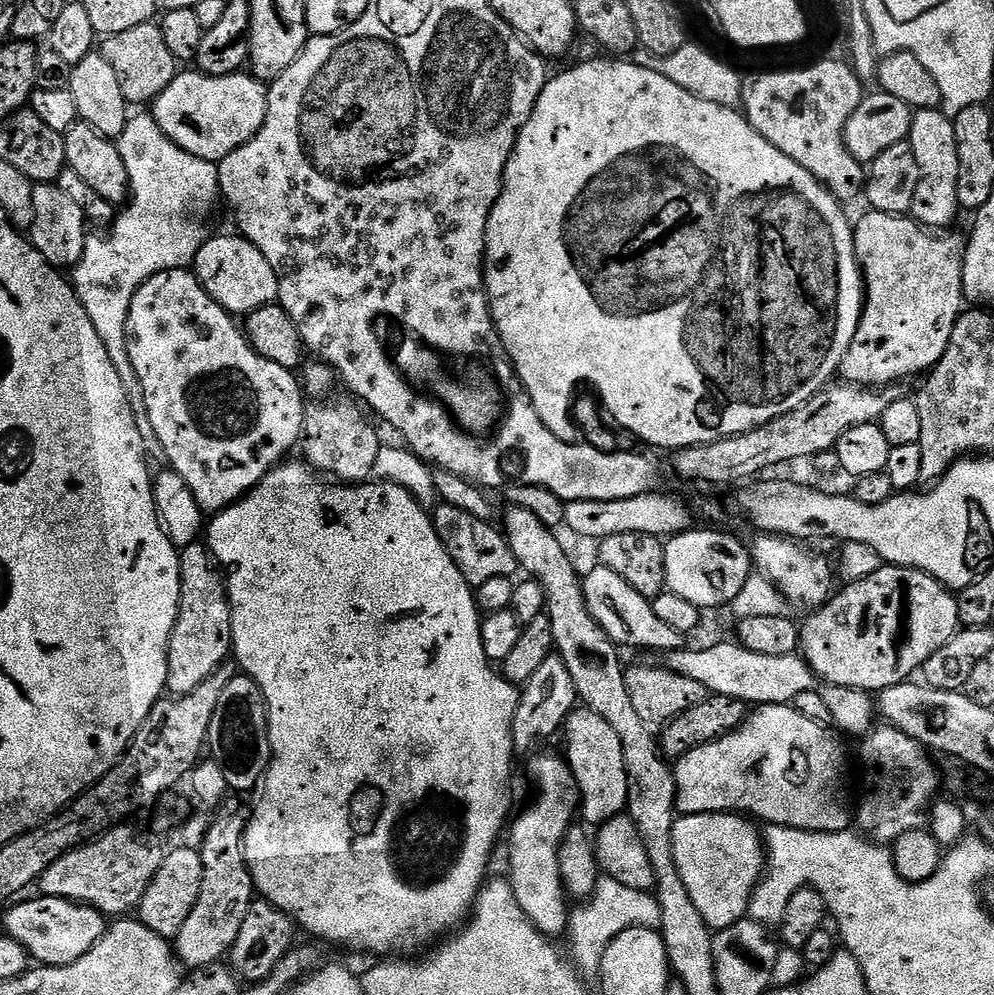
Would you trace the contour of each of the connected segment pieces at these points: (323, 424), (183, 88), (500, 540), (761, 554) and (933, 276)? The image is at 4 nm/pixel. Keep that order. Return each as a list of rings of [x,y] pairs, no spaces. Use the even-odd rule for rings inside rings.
[[[332,399],[309,403],[304,409],[303,459],[309,468],[336,482],[362,484],[371,481],[374,458],[378,458],[378,450],[382,447],[380,432],[364,417],[365,409],[355,399]]]
[[[199,70],[191,71],[177,74],[174,82],[170,82],[151,105],[150,112],[156,117],[158,126],[162,126],[164,133],[182,146],[182,150],[194,154],[194,158],[219,165],[262,130],[266,122],[269,85],[243,71],[229,76],[207,76]]]
[[[443,502],[437,503],[431,513],[432,525],[436,528],[442,546],[454,558],[458,570],[462,570],[462,578],[473,586],[479,586],[490,578],[515,577],[518,565],[508,545],[508,538],[495,523],[474,518],[474,514],[466,514],[466,510],[458,510],[458,506],[450,506]]]
[[[760,534],[755,537],[756,541],[751,541],[750,551],[752,553],[752,563],[755,571],[759,575],[766,577],[775,584],[776,589],[782,593],[785,598],[793,605],[805,604],[808,610],[815,610],[820,605],[825,604],[833,595],[832,588],[832,568],[828,565],[828,560],[824,556],[819,556],[816,552],[807,552],[803,543],[797,542],[786,536],[777,536],[775,534]]]
[[[871,210],[865,213],[860,221],[855,221],[852,234],[864,281],[864,311],[860,314],[860,325],[842,358],[838,372],[847,383],[882,388],[904,382],[907,376],[916,376],[919,372],[931,372],[942,354],[946,354],[950,334],[954,334],[954,326],[966,308],[963,290],[966,240],[956,230],[929,230],[908,214],[891,216]]]

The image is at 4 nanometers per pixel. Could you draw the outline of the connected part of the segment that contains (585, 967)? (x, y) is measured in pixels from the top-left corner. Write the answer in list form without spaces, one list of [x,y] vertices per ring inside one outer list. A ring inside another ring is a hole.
[[[604,876],[594,890],[592,897],[583,905],[581,912],[573,911],[568,918],[566,941],[572,947],[572,956],[584,972],[599,973],[600,963],[614,938],[631,928],[659,929],[662,922],[662,910],[652,892],[630,890],[622,882]]]

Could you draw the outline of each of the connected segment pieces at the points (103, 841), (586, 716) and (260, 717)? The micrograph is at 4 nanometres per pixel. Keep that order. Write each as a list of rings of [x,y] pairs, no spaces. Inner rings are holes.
[[[117,826],[105,832],[102,836],[81,844],[79,848],[71,848],[54,866],[50,866],[40,875],[38,888],[43,895],[57,896],[72,900],[76,904],[89,904],[90,907],[103,912],[105,917],[120,918],[137,907],[140,899],[146,894],[154,874],[160,868],[160,863],[164,861],[165,849],[160,849],[158,845],[151,844],[148,840],[136,836],[136,832],[129,826]]]
[[[577,706],[564,721],[563,736],[568,743],[566,759],[580,788],[579,811],[582,820],[584,816],[583,823],[599,826],[621,815],[628,807],[628,775],[622,758],[622,742],[610,722],[606,722],[602,714],[594,714],[594,710]]]
[[[238,674],[222,690],[222,699],[214,710],[208,731],[207,751],[222,766],[226,782],[233,793],[259,789],[272,761],[268,737],[268,703],[262,690],[248,676]]]

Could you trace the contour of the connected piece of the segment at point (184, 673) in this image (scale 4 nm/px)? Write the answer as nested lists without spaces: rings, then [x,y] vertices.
[[[207,543],[187,544],[180,552],[180,609],[168,643],[168,687],[172,696],[185,696],[210,679],[232,651],[232,611],[228,605],[228,585]]]

